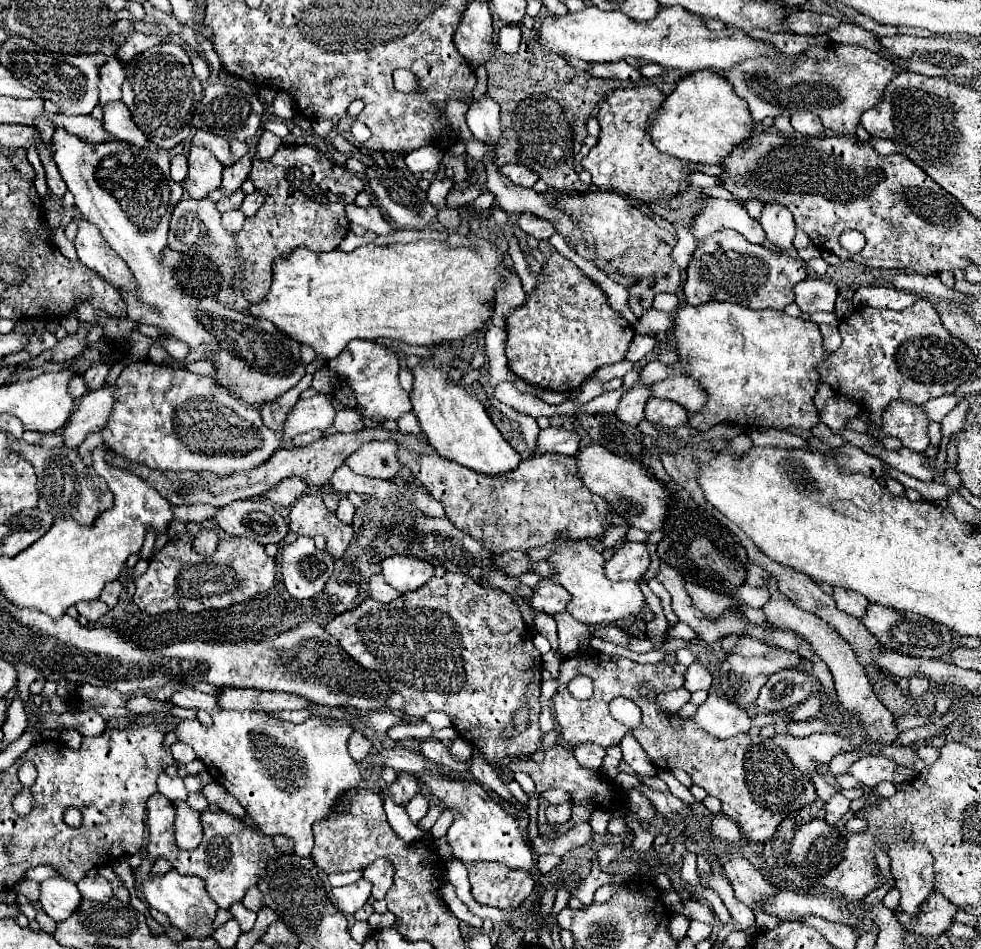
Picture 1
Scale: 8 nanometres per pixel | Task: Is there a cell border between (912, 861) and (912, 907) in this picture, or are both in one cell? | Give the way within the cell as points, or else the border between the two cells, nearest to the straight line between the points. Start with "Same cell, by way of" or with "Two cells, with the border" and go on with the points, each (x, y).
Same cell, by way of (911, 876)

